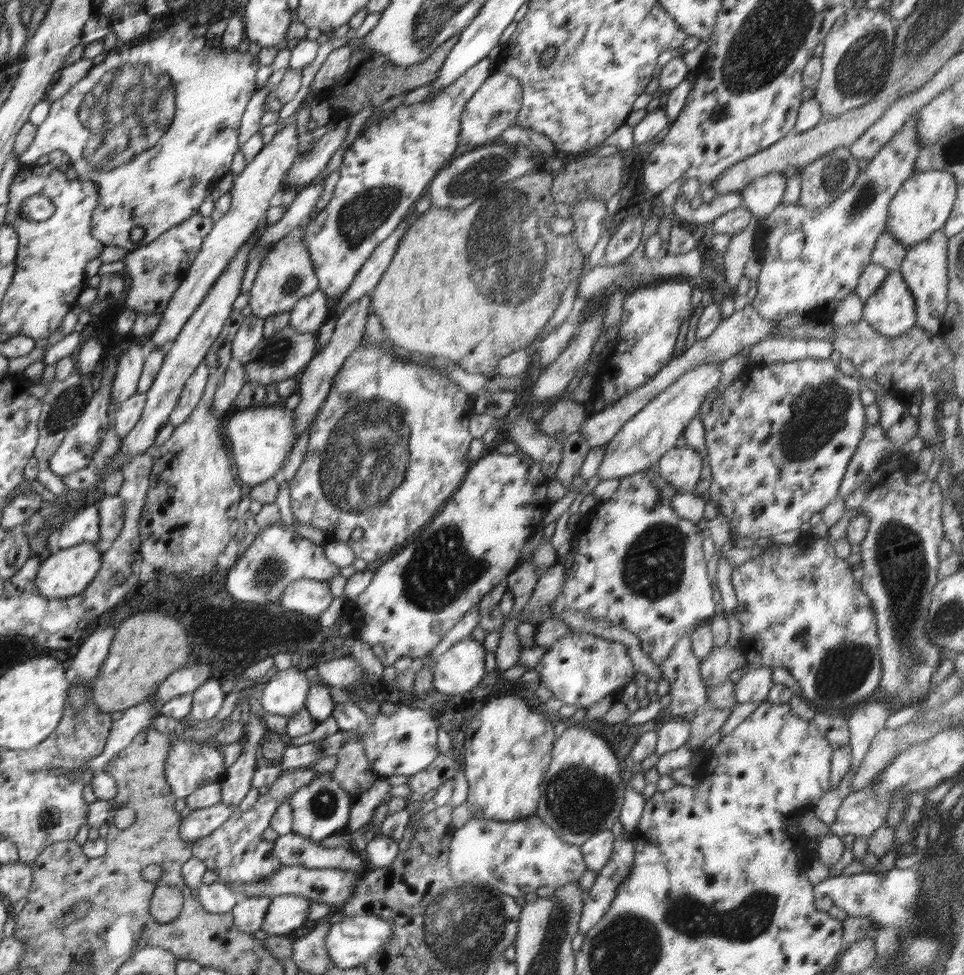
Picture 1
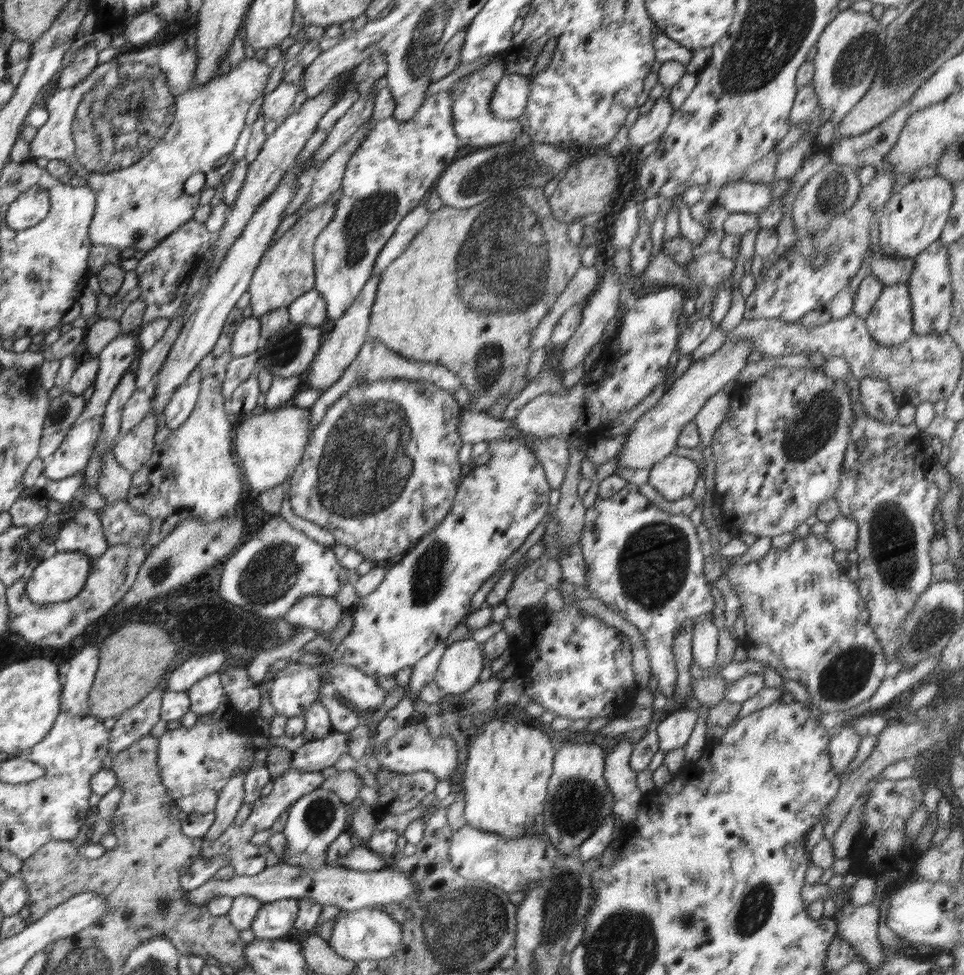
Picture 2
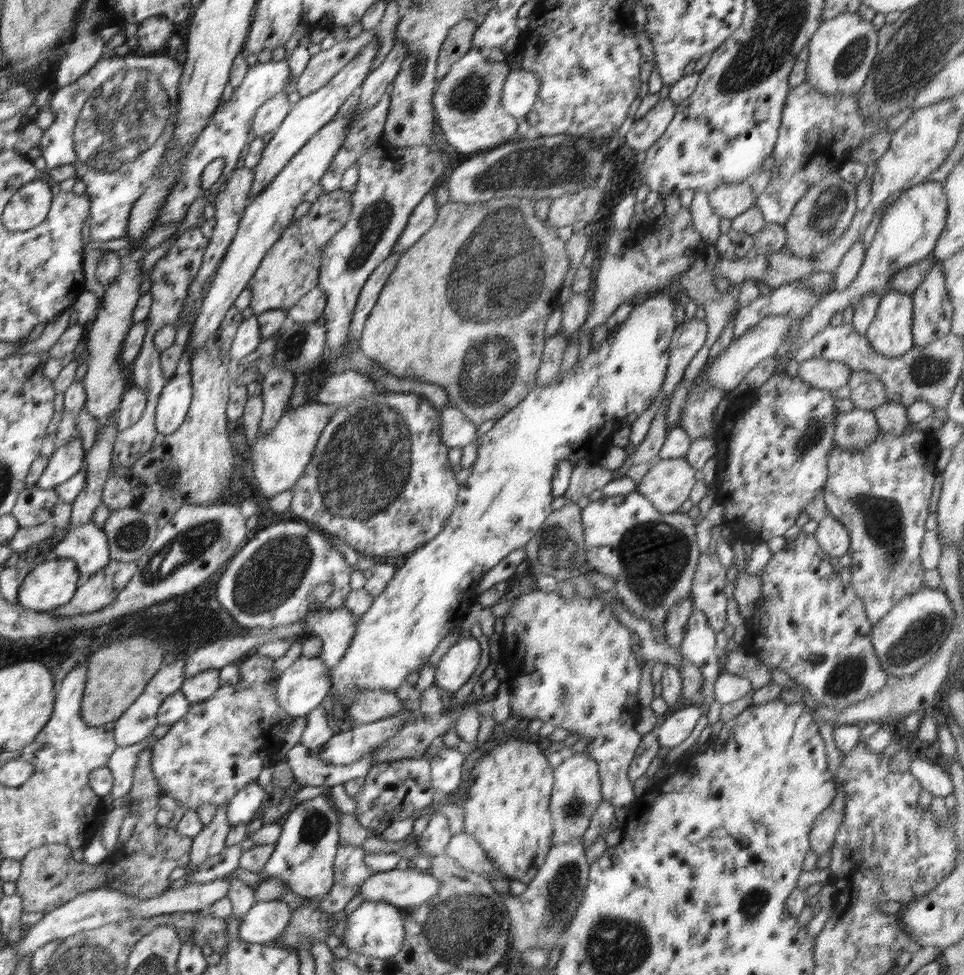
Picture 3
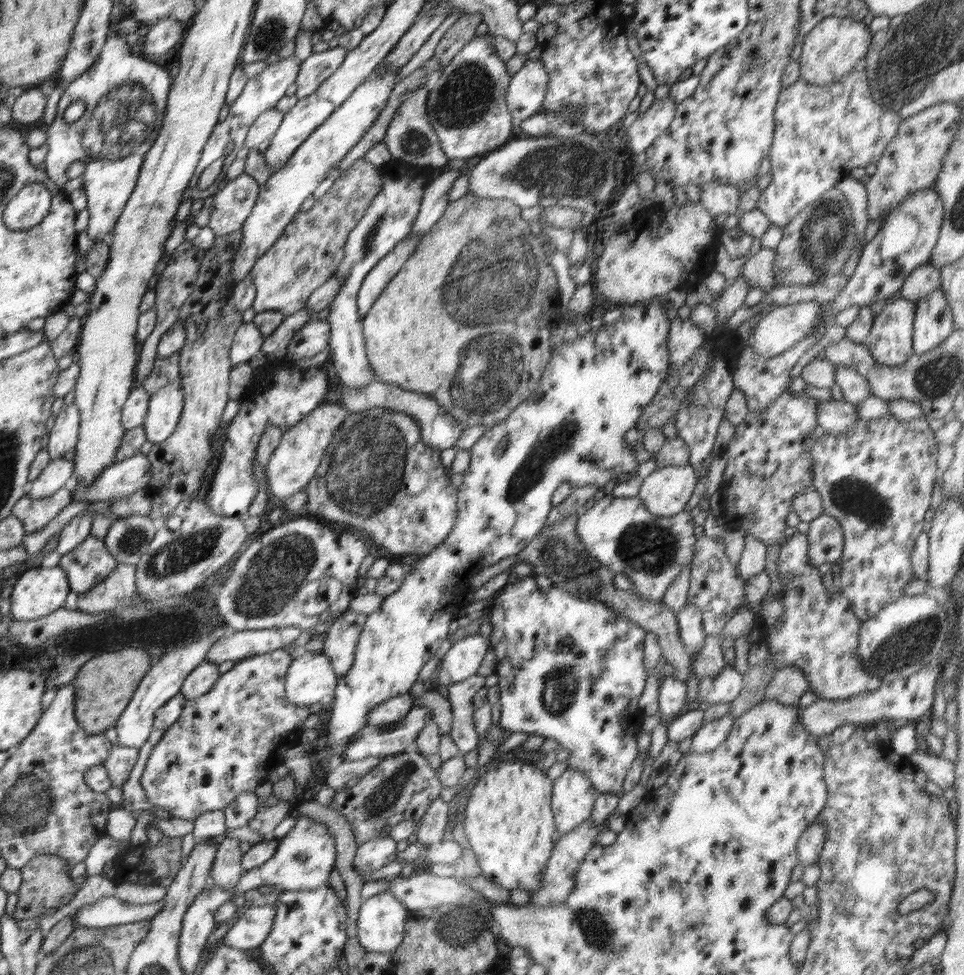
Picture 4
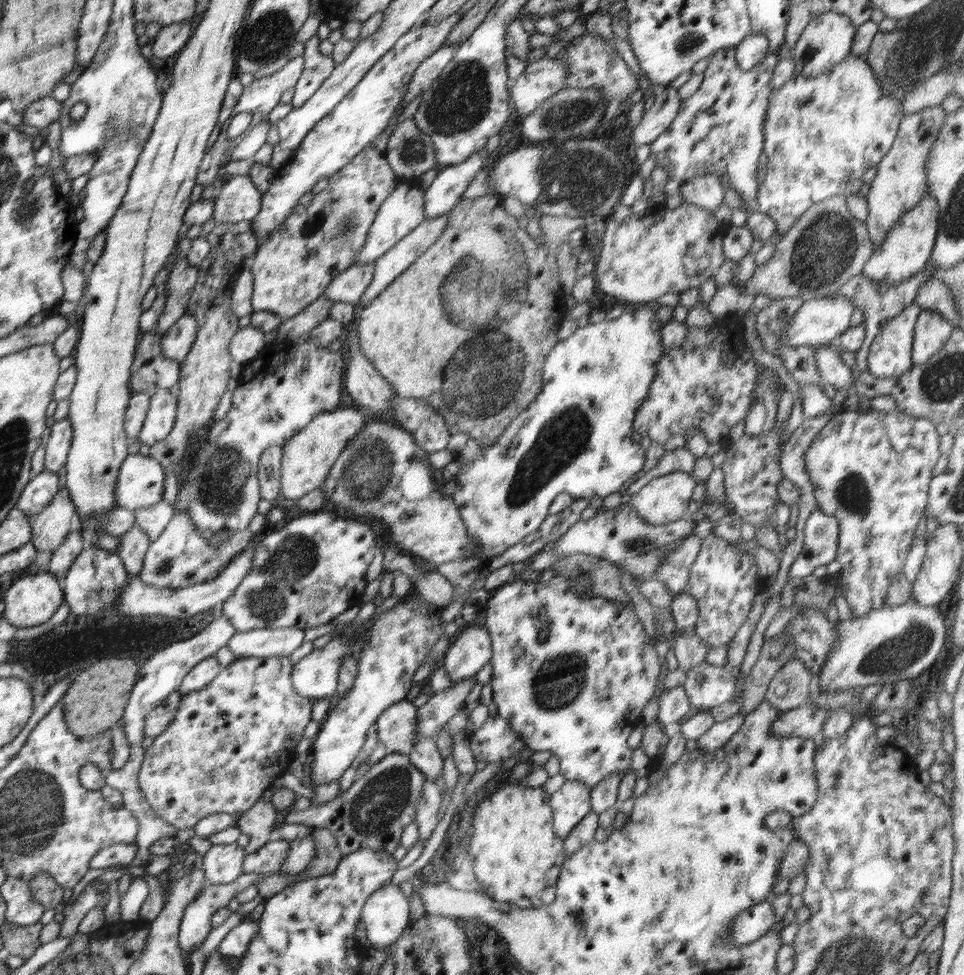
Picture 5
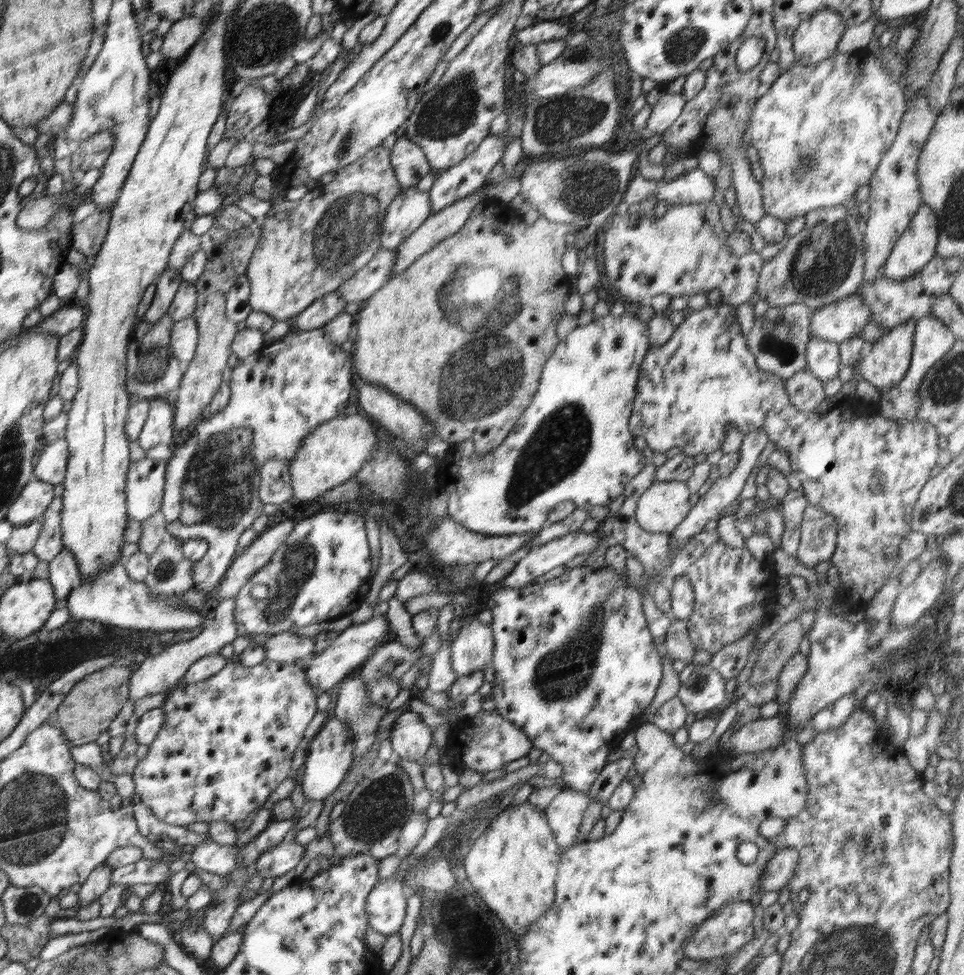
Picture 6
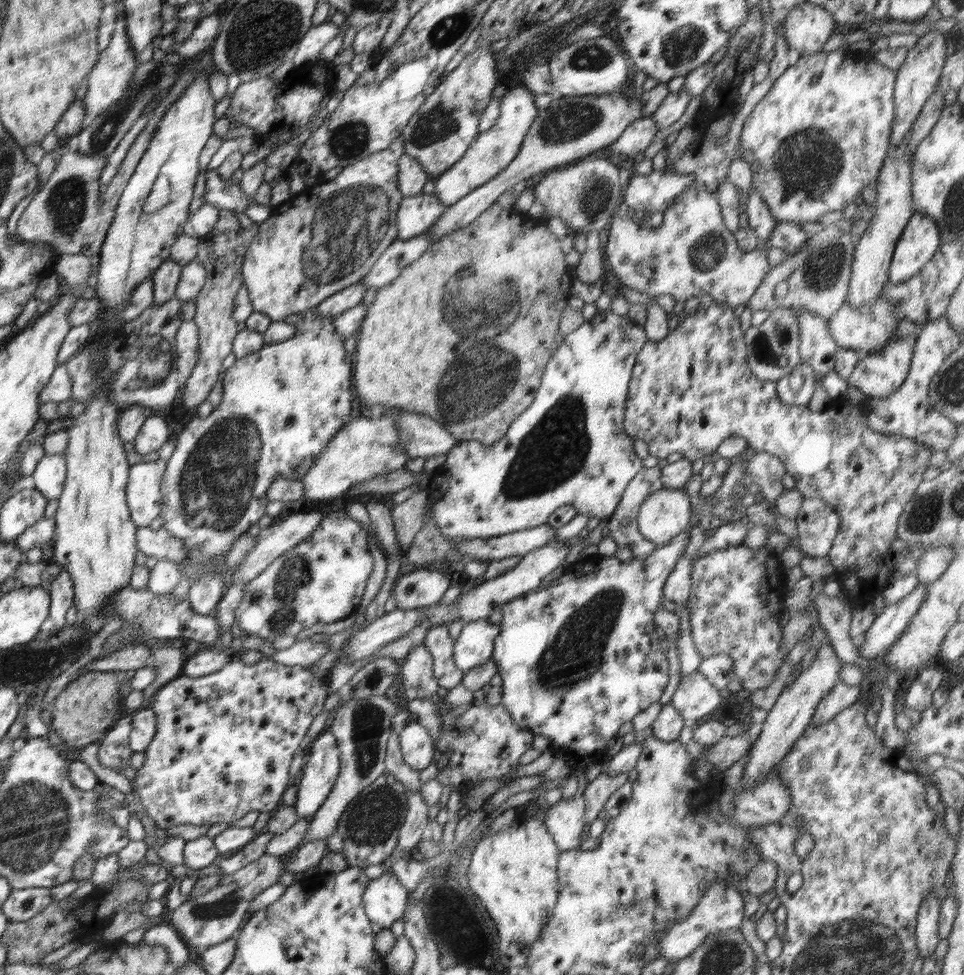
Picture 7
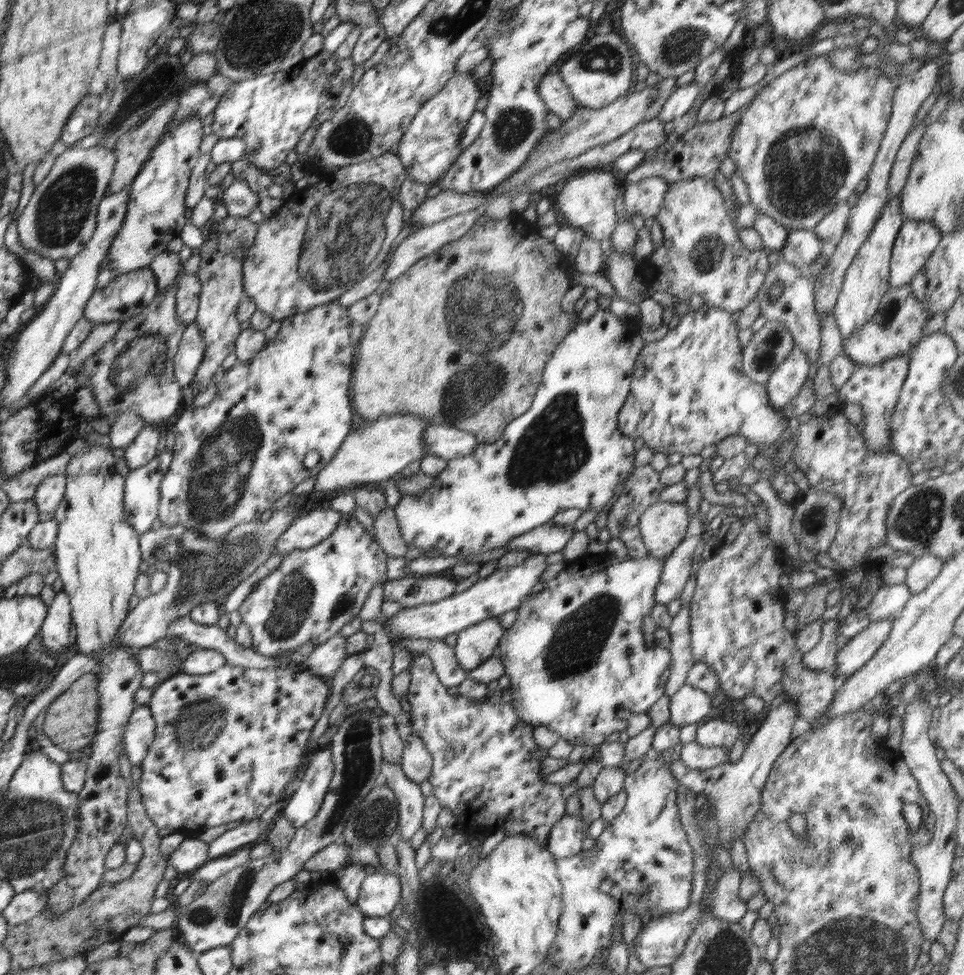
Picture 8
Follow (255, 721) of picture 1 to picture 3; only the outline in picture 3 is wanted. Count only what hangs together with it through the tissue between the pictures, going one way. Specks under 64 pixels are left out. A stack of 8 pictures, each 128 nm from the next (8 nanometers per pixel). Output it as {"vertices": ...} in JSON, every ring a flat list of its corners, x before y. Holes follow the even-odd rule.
{"vertices":[[227,800,222,806,217,807,216,816,208,827,194,838,191,838,191,851,189,863,185,866,186,872,191,872,198,868,205,860,211,856,216,856,224,847,230,834,230,825,226,814,227,806,230,800]]}

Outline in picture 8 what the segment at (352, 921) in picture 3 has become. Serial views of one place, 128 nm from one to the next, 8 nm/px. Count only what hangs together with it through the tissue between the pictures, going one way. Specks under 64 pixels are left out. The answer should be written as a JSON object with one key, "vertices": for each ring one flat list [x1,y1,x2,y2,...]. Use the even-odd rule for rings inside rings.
{"vertices":[[370,871,362,881,356,906,368,916,388,917,401,899,401,882,394,873]]}

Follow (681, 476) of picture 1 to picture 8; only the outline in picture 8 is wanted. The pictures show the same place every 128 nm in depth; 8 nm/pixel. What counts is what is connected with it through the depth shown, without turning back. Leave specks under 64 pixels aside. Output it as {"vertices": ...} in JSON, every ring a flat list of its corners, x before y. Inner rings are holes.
{"vertices":[[660,501,649,506,639,523,640,536,649,555,668,559,684,539,689,523,686,501]]}

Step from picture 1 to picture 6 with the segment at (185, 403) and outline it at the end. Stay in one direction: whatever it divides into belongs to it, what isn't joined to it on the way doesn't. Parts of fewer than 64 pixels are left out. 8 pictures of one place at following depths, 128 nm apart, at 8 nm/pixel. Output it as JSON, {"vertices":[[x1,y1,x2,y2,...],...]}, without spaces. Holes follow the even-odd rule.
{"vertices":[[162,398,151,400,151,407,139,434,138,444,145,451,165,442,173,430,174,410,168,400]]}

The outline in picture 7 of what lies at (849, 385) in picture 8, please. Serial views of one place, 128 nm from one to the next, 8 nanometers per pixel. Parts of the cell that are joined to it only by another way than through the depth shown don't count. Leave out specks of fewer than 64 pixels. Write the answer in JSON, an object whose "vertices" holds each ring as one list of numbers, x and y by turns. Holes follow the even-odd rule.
{"vertices":[[894,338,882,350,856,363,847,383,869,400,886,398,896,392,908,374,915,338]]}

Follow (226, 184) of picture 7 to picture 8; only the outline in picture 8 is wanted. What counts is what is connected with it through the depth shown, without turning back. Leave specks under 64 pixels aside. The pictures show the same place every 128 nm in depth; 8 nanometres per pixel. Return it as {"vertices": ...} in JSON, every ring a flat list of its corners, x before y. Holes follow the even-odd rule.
{"vertices":[[234,180,224,191,220,204,226,208,227,215,248,217,258,207,259,193,244,180]]}

